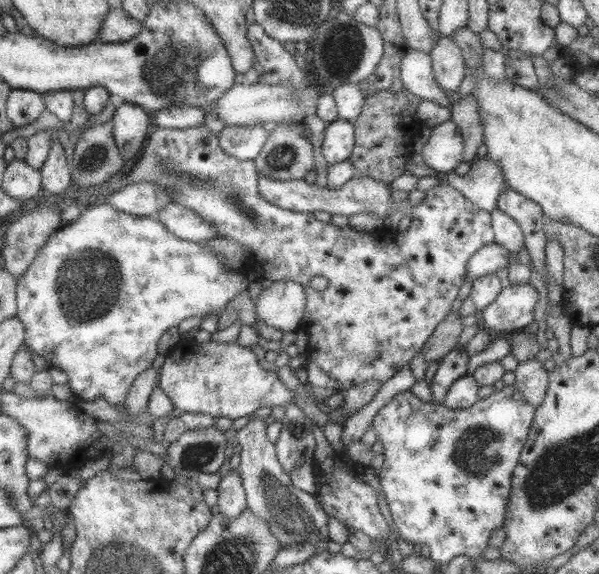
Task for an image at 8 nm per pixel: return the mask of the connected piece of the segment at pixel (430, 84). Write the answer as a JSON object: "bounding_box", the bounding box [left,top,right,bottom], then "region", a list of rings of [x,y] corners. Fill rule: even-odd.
{"bounding_box":[399,49,455,108],"region":[[[408,49],[399,63],[399,78],[402,88],[419,99],[437,103],[443,108],[450,108],[455,100],[452,94],[443,92],[437,86],[433,78],[431,57],[425,52]]]}

